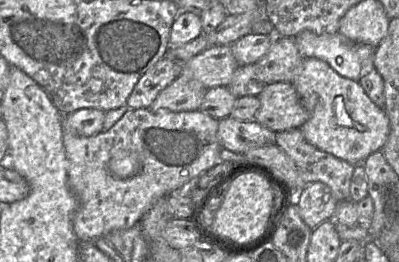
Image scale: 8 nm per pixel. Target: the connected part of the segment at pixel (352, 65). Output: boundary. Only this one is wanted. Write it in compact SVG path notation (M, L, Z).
M304 30L293 39L304 58L320 59L348 79L359 81L362 76L375 69L375 48L351 41L340 33L317 34Z

